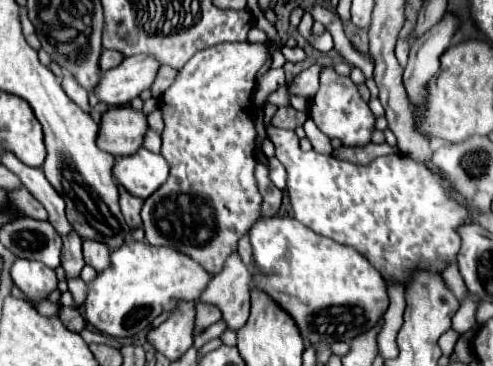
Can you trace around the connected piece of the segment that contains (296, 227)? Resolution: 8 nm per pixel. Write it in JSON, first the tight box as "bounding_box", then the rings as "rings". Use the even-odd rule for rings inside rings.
{"bounding_box":[250,218,388,342],"rings":[[[296,218],[258,220],[250,230],[254,262],[262,274],[254,274],[254,286],[270,292],[294,318],[306,342],[350,342],[376,328],[388,308],[386,280],[366,258],[330,238],[318,236]]]}

